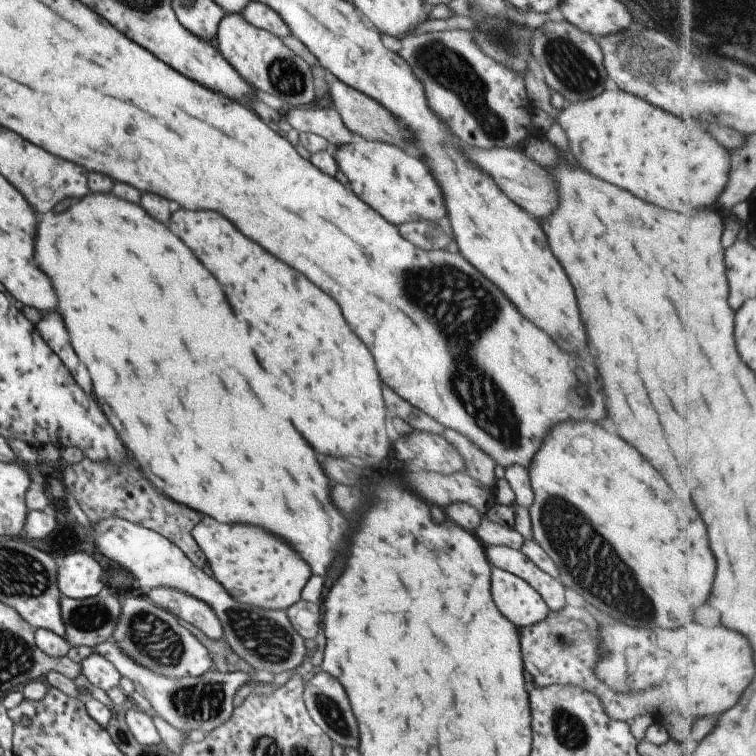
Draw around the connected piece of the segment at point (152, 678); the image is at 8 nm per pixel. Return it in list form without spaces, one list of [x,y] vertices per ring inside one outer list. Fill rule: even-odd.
[[[113,639],[93,647],[84,645],[70,647],[67,657],[78,664],[85,658],[88,658],[90,654],[94,654],[94,652],[98,652],[100,656],[104,656],[106,660],[110,660],[122,672],[123,676],[130,678],[135,686],[136,692],[142,694],[150,702],[152,708],[156,710],[156,714],[185,734],[188,734],[191,730],[200,730],[204,735],[210,734],[212,730],[224,724],[232,716],[234,709],[232,700],[234,700],[234,694],[236,694],[238,688],[244,686],[244,684],[248,684],[249,681],[254,681],[257,684],[268,684],[273,681],[275,676],[266,670],[255,670],[252,674],[246,674],[240,671],[222,674],[222,672],[218,672],[212,668],[199,677],[170,678],[170,676],[154,674],[152,670],[140,666],[136,660],[132,660],[130,656],[126,656],[118,648],[118,644]]]

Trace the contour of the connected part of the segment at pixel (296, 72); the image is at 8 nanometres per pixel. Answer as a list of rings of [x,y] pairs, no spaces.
[[[226,13],[215,37],[222,56],[255,90],[280,98],[285,108],[304,106],[317,100],[310,66],[275,34],[252,26],[241,13]]]

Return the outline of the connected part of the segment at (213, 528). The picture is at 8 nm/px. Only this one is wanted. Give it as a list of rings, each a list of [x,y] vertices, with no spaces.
[[[208,516],[194,526],[192,536],[204,552],[216,582],[220,582],[236,602],[262,610],[287,610],[301,600],[300,592],[310,578],[310,570],[298,554],[276,536],[252,526],[220,524]]]

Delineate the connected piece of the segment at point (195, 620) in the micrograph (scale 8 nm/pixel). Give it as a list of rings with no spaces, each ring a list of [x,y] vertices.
[[[166,587],[154,588],[147,596],[156,606],[175,614],[180,621],[189,622],[198,630],[202,630],[208,638],[212,640],[223,638],[224,632],[220,620],[206,602],[175,588]]]

